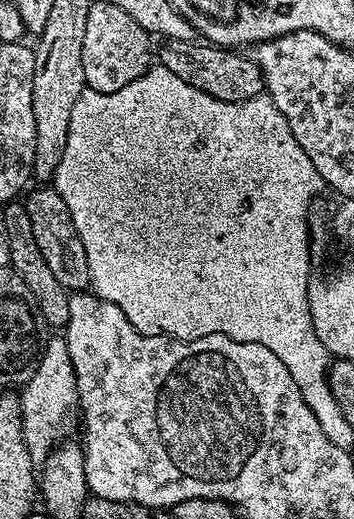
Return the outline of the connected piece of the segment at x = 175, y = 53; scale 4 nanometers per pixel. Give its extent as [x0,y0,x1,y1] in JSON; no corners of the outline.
[157,40,264,102]

